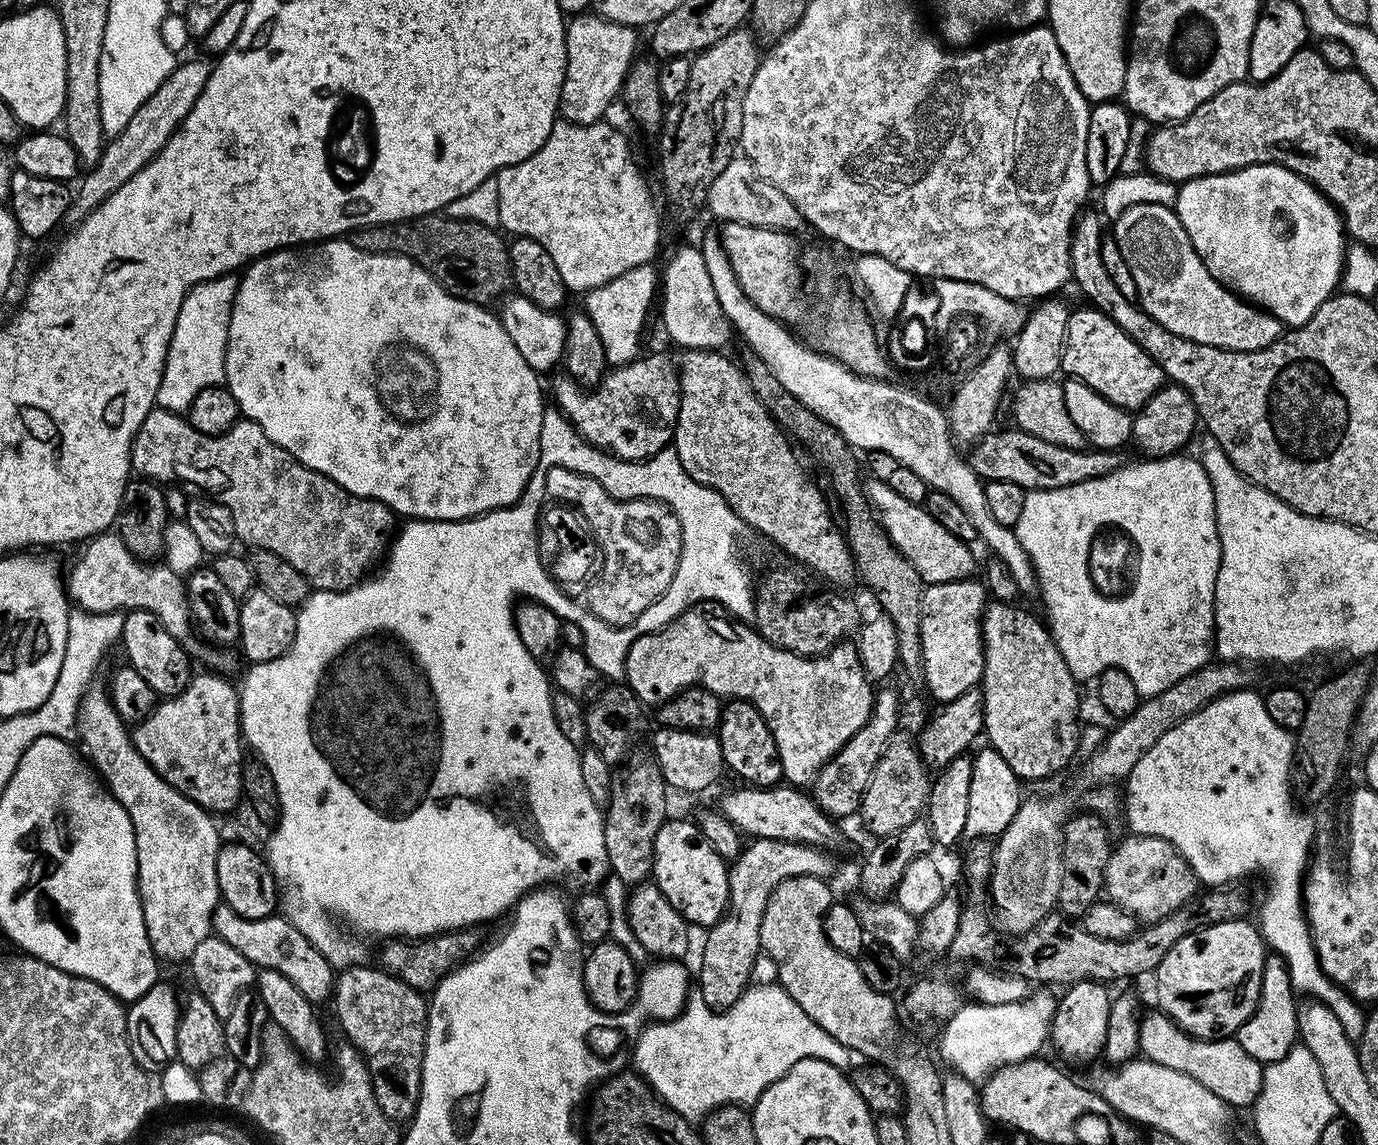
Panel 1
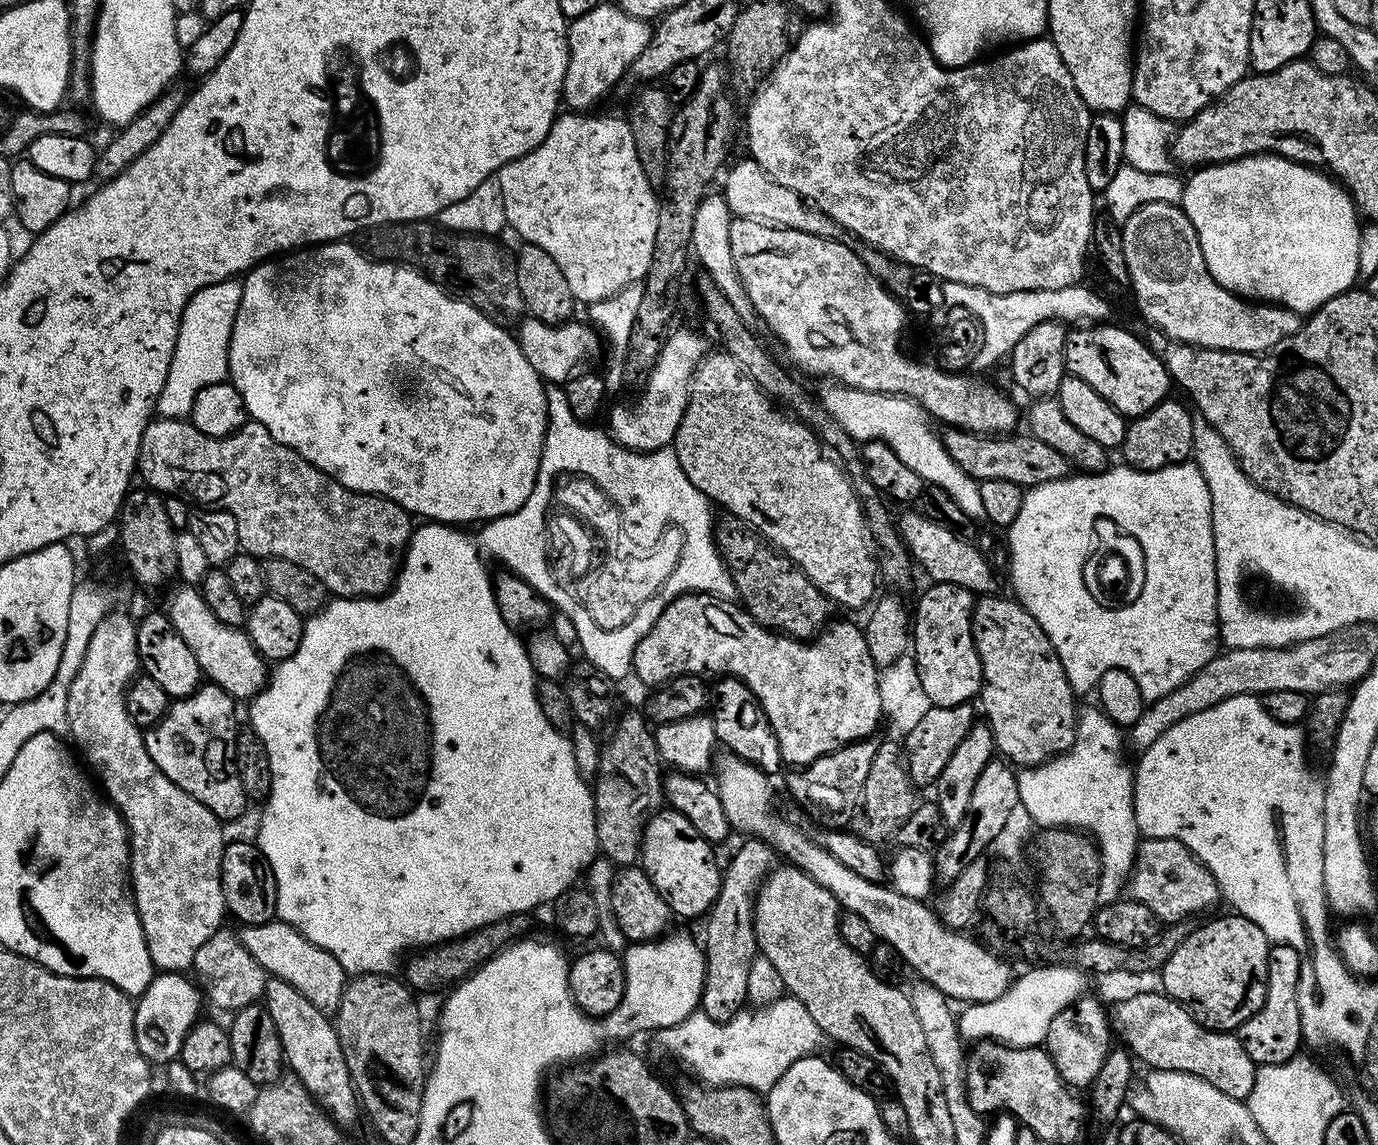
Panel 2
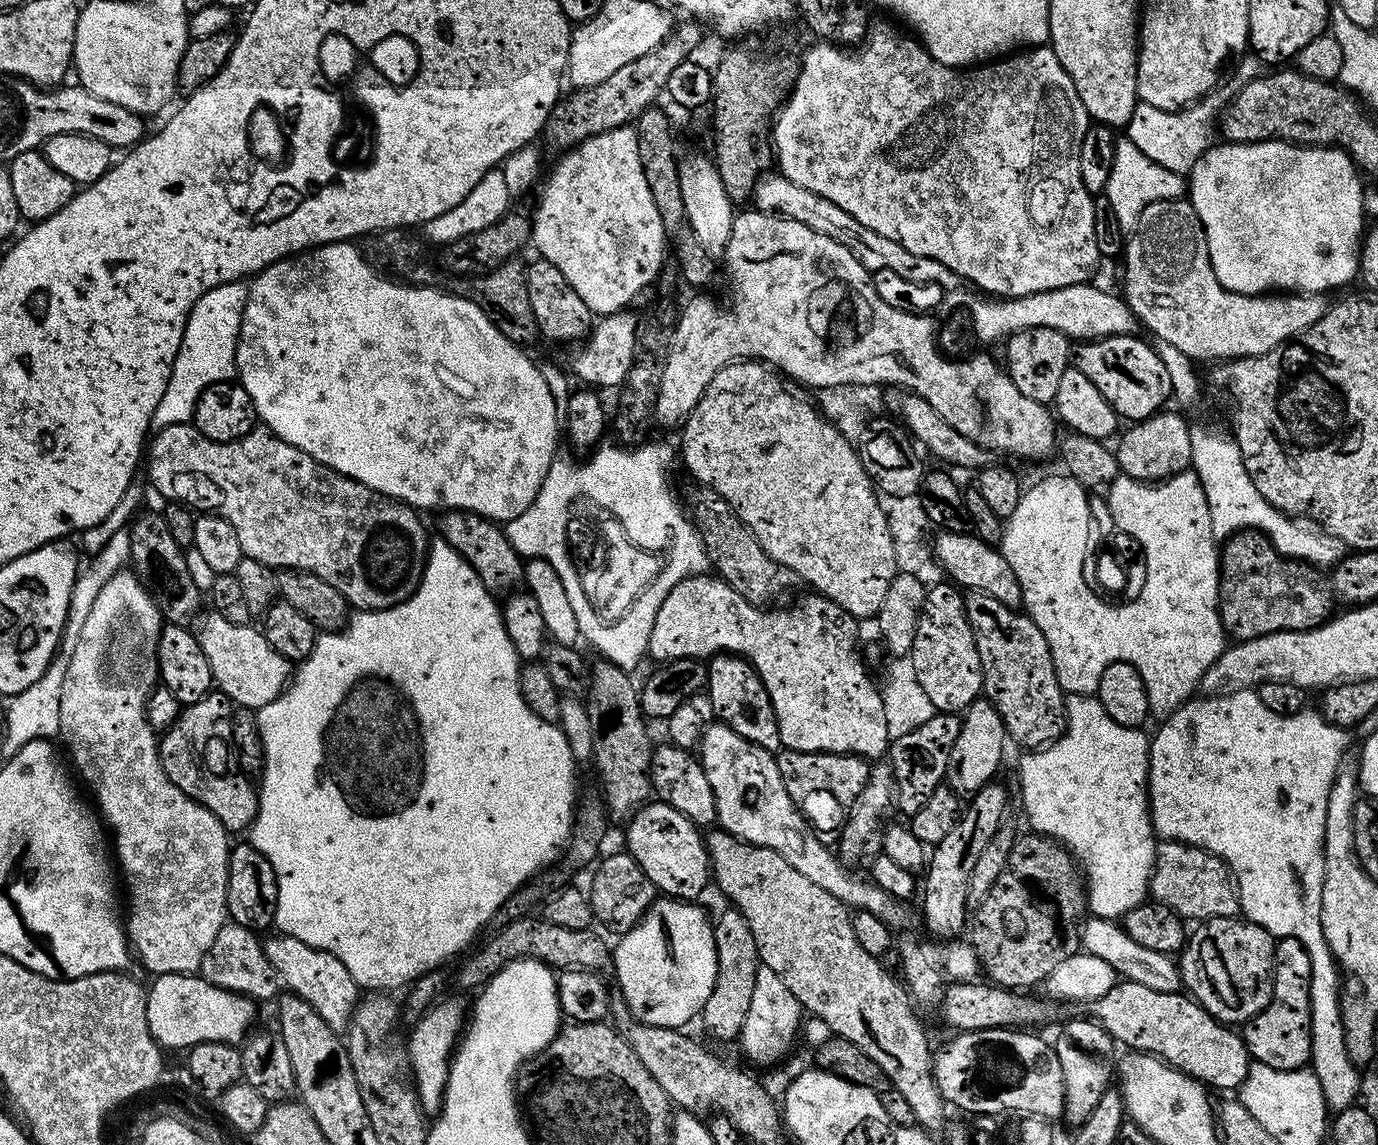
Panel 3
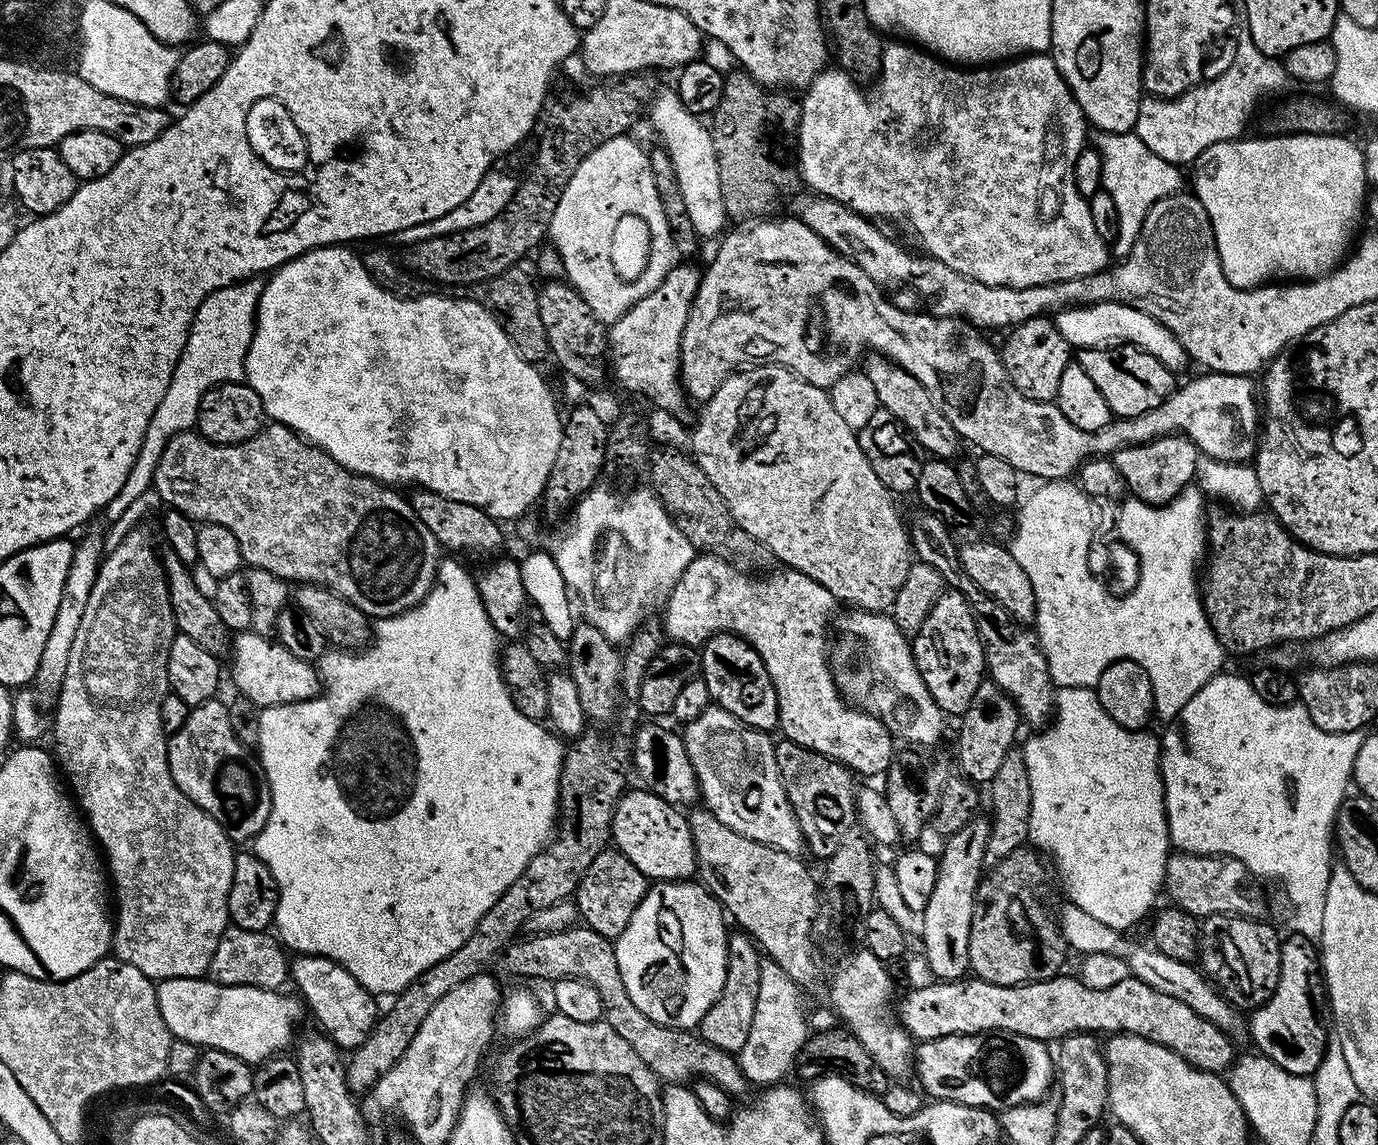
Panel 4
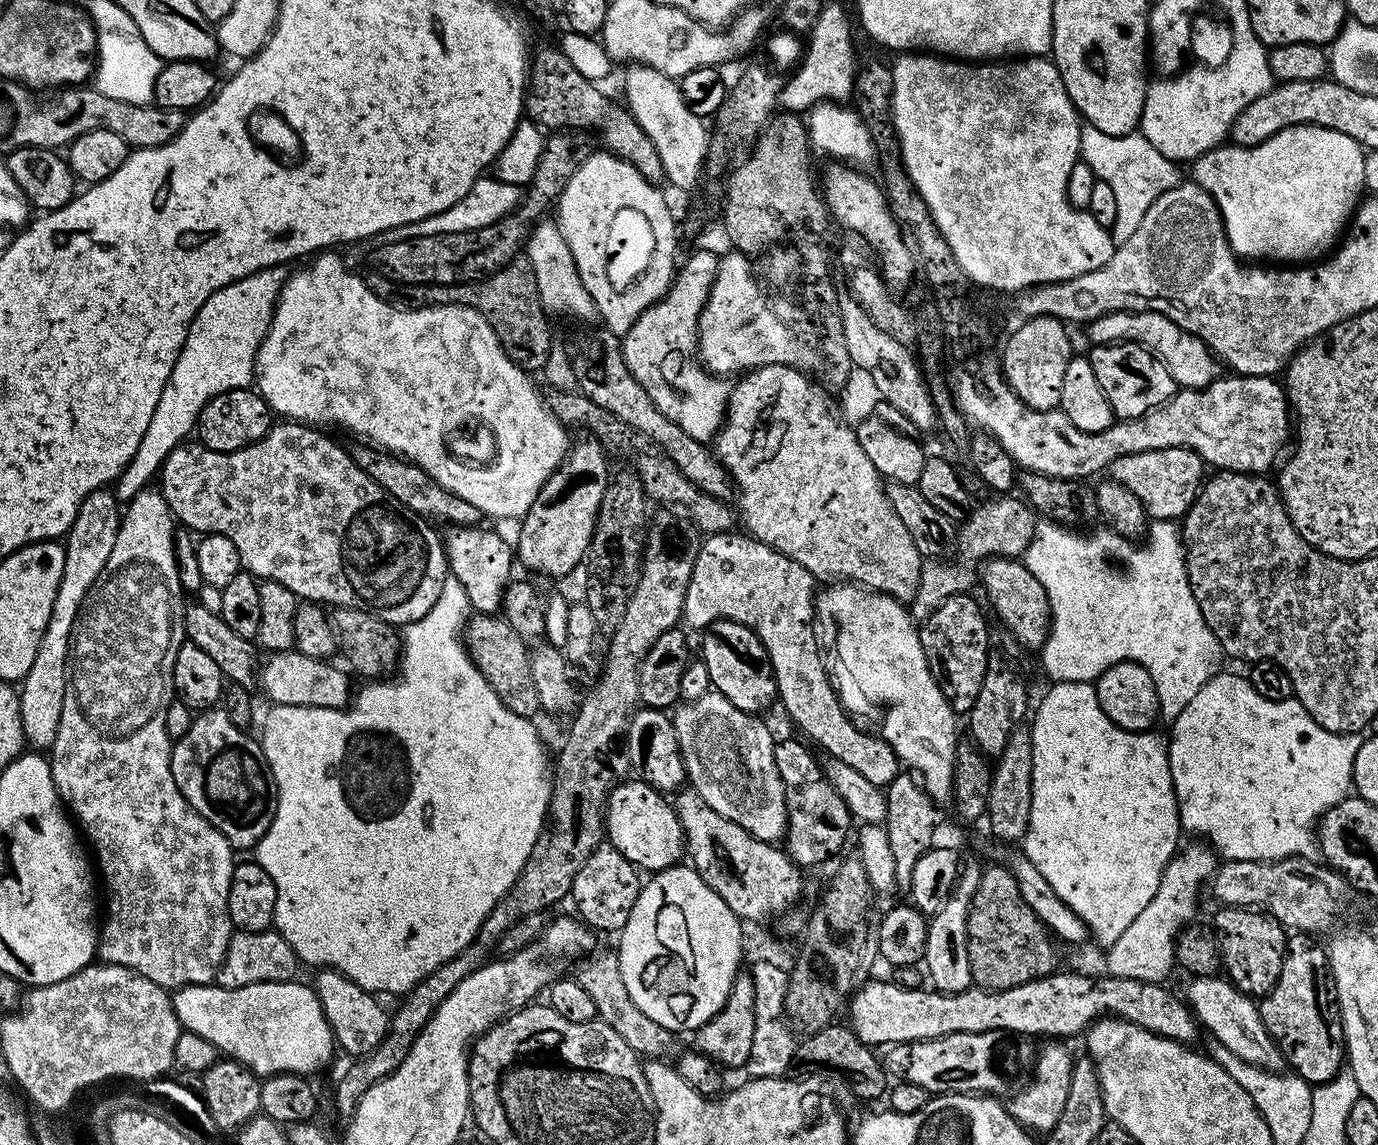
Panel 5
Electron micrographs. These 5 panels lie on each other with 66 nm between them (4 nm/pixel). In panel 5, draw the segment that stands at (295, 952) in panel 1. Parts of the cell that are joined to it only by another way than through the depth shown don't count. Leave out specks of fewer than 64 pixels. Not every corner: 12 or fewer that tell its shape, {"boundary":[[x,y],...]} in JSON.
{"boundary":[[317,971],[314,987],[349,1057],[380,1045],[389,1013],[340,972]]}

